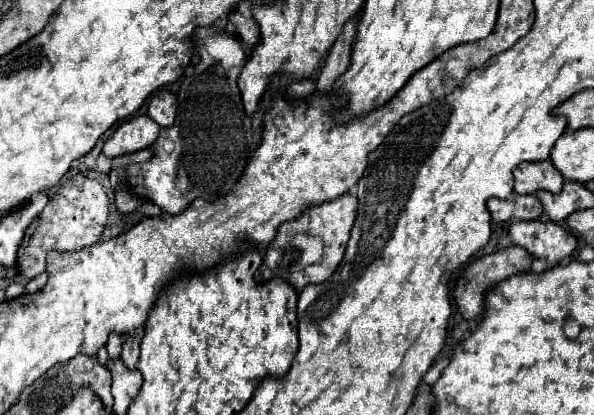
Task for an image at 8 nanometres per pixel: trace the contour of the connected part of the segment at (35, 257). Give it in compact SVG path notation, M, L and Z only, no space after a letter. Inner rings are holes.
M76 174L70 180L66 180L58 188L58 192L50 198L42 214L36 220L32 220L32 224L28 226L22 246L18 250L18 260L16 260L18 272L30 280L40 272L44 272L48 250L74 252L98 242L108 224L108 210L110 210L110 200L98 180L90 180L82 174Z

